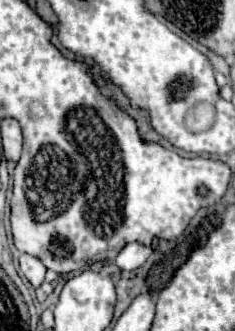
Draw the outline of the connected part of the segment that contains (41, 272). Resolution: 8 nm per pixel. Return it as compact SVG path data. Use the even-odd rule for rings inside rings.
M21 254L19 266L21 266L21 272L25 274L25 278L27 278L35 288L41 286L41 282L45 280L45 266L41 264L39 258L29 256L29 254Z

